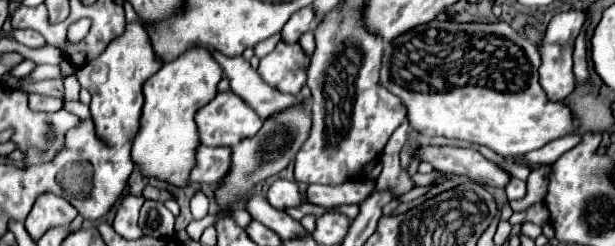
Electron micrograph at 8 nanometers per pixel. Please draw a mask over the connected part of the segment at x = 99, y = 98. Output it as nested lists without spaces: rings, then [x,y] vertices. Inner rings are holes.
[[[128,24],[126,32],[118,38],[114,38],[108,48],[96,58],[96,62],[90,62],[90,66],[82,66],[76,70],[76,78],[82,88],[86,88],[92,94],[90,112],[94,118],[98,140],[110,140],[118,132],[120,134],[138,134],[140,130],[140,116],[144,106],[144,94],[142,84],[158,72],[162,62],[152,52],[150,38],[146,30],[140,24]]]

